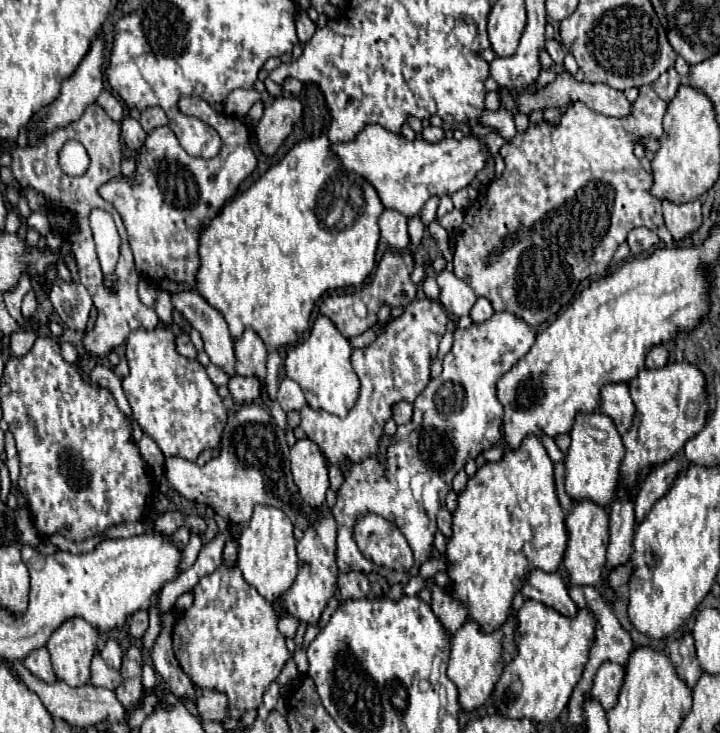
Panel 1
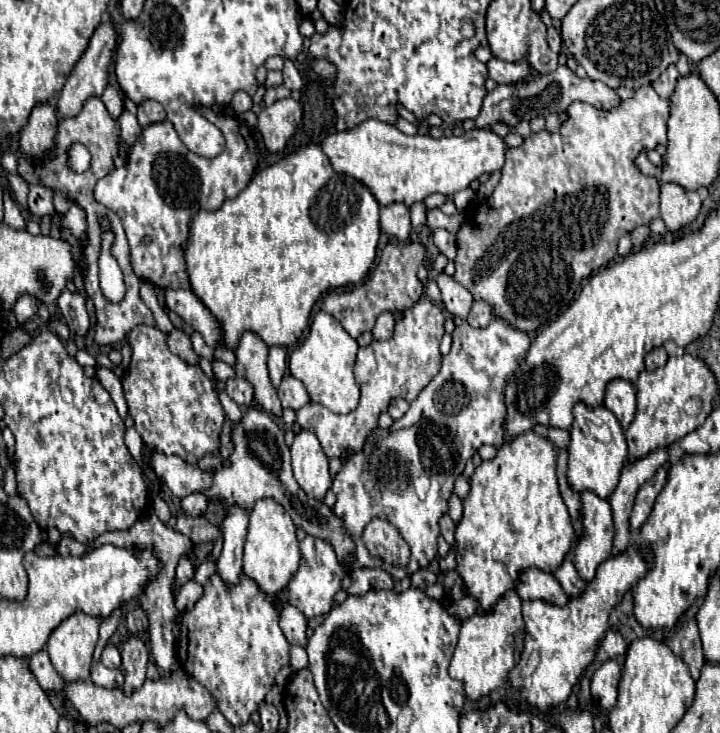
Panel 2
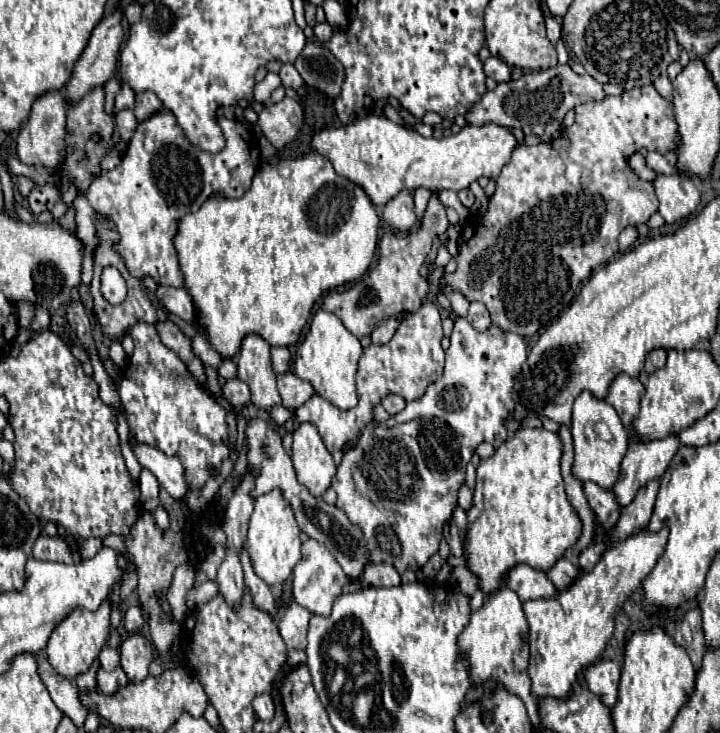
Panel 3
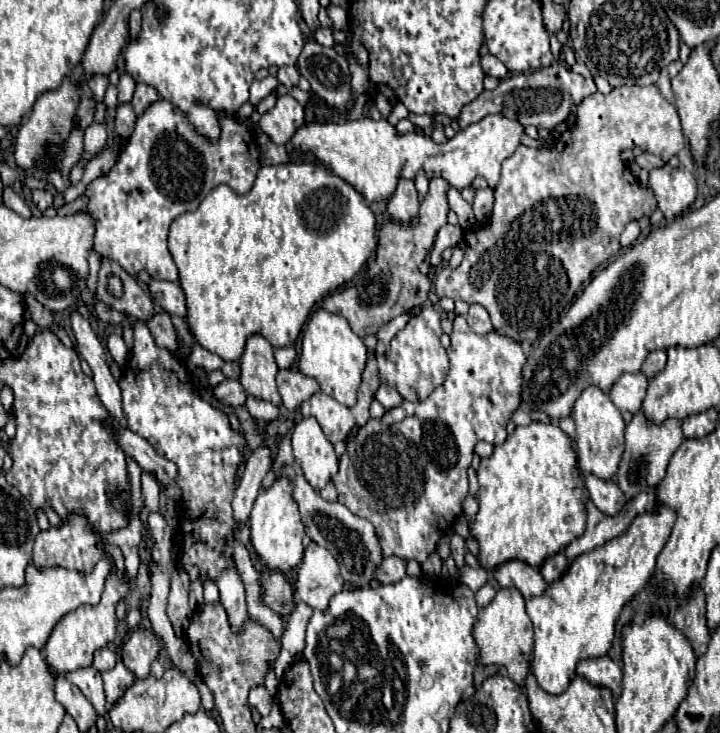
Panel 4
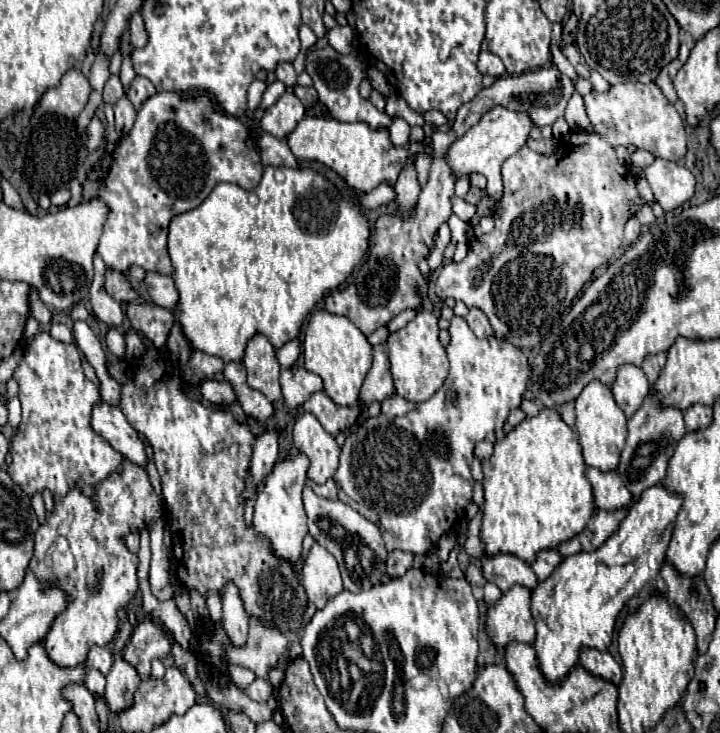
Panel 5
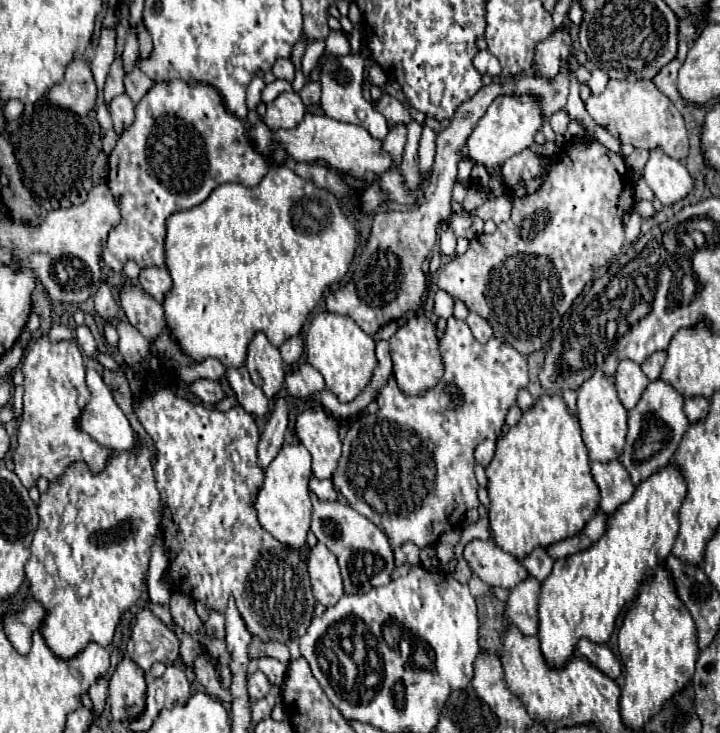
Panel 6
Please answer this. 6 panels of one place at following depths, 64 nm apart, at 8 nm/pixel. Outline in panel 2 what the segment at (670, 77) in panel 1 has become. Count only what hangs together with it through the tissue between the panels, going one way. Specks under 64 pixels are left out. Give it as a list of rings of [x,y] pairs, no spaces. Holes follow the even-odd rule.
[[[664,72],[664,76],[660,76],[660,80],[656,80],[652,86],[664,100],[668,100],[672,96],[672,92],[674,92],[674,80],[676,80],[674,76]]]

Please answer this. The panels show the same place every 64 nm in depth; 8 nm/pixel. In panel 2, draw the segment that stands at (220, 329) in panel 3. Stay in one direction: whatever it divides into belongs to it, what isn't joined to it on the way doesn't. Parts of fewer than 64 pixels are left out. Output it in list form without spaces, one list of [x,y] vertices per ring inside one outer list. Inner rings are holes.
[[[318,144],[304,146],[298,152],[282,158],[280,162],[260,170],[252,178],[252,182],[246,186],[246,190],[240,192],[240,196],[236,196],[232,200],[226,200],[218,210],[208,212],[208,210],[202,208],[196,216],[192,216],[190,238],[184,244],[184,258],[186,258],[188,280],[190,280],[192,292],[196,292],[196,296],[200,296],[200,302],[212,312],[212,316],[216,316],[216,320],[220,320],[220,326],[224,328],[224,344],[228,344],[228,348],[234,350],[246,330],[256,332],[268,346],[294,346],[300,340],[304,328],[308,326],[308,318],[310,318],[314,302],[330,288],[356,284],[368,274],[368,270],[370,270],[370,266],[376,258],[376,244],[378,244],[380,238],[379,220],[380,208],[378,208],[378,202],[362,182],[354,180],[352,176],[334,172],[330,160],[326,158],[326,154],[322,152],[322,148]]]

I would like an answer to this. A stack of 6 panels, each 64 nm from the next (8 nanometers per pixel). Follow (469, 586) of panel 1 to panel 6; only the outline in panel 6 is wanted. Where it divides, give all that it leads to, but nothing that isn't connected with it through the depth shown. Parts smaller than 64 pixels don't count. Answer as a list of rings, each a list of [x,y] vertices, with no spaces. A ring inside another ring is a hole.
[[[542,394],[532,408],[522,412],[520,422],[498,440],[496,454],[486,468],[486,474],[490,480],[488,496],[492,502],[488,516],[496,546],[518,558],[524,558],[538,546],[550,546],[578,534],[598,512],[600,490],[590,474],[590,458],[582,442],[578,416],[568,410],[564,398],[558,394]]]

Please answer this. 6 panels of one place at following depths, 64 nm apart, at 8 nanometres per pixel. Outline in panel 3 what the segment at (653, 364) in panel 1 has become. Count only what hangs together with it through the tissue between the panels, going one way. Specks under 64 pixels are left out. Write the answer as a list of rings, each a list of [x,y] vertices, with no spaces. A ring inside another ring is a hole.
[[[652,350],[652,352],[646,356],[646,366],[644,366],[644,370],[646,370],[646,374],[652,374],[654,370],[664,368],[664,364],[666,364],[666,350]]]

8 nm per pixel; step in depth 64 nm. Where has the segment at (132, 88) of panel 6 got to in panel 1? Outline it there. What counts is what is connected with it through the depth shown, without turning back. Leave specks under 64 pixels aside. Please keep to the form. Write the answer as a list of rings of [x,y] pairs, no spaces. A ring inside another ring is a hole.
[[[152,106],[152,108],[146,108],[140,112],[140,124],[146,132],[152,132],[154,128],[168,124],[168,118],[160,106]]]

